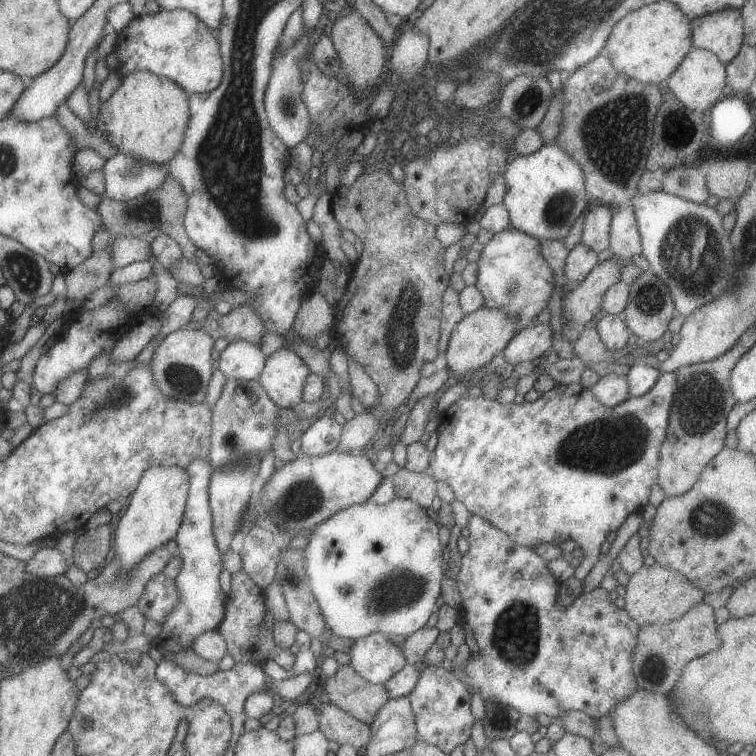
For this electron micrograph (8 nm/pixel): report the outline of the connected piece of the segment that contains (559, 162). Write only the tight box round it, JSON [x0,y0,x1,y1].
[503,142,592,239]

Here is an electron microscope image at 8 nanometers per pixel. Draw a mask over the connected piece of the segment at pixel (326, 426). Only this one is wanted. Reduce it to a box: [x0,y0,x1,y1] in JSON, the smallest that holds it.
[301,410,343,457]

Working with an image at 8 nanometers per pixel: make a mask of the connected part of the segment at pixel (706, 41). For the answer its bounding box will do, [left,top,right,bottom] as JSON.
[692,9,744,66]

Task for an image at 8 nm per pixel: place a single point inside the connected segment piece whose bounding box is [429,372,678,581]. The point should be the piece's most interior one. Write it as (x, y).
(563, 467)

